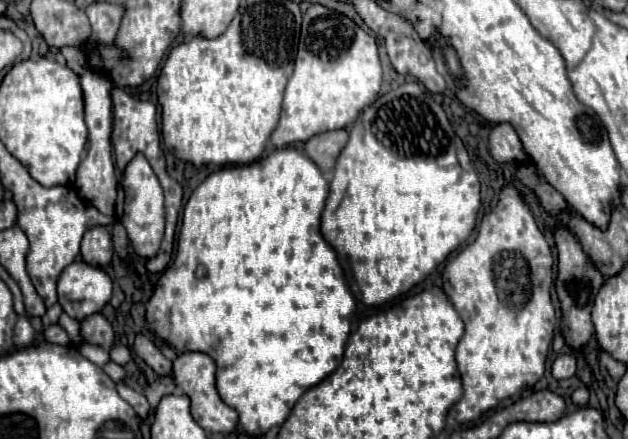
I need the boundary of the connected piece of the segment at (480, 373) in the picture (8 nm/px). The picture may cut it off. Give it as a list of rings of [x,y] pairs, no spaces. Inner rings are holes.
[[[505,185],[497,207],[487,213],[481,221],[477,239],[467,245],[453,261],[445,265],[443,289],[449,301],[465,323],[465,335],[457,345],[457,365],[463,381],[463,397],[451,407],[449,415],[457,423],[469,423],[487,409],[495,407],[497,401],[513,397],[527,387],[533,387],[545,373],[545,359],[553,341],[555,307],[551,301],[553,285],[553,255],[545,235],[539,231],[529,207],[523,203],[519,193]]]

